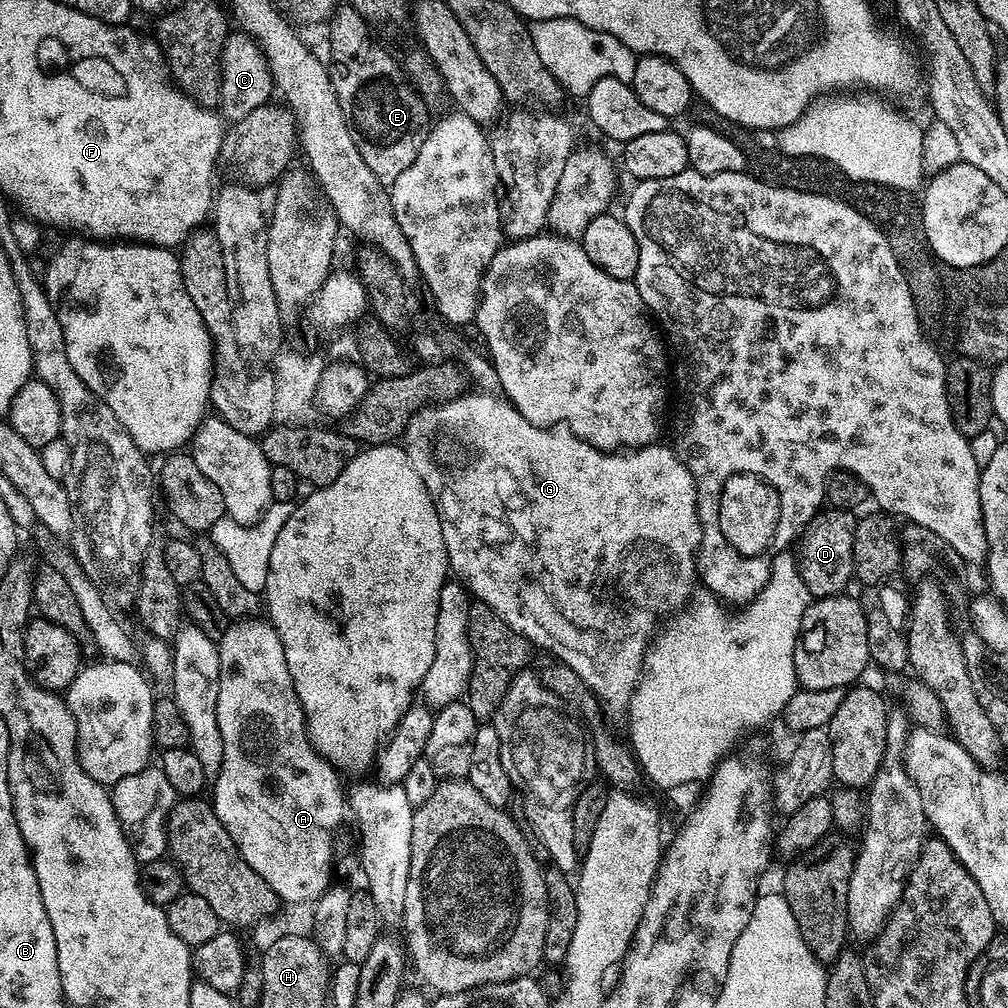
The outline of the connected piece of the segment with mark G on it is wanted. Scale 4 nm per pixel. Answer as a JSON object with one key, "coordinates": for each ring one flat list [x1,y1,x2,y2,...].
{"coordinates":[[465,394,445,404,421,408,412,415,402,437,405,454,410,458,414,470,418,470,426,490,436,503,436,513,442,522,442,542,446,542,449,569,479,603,490,606,490,610,501,616,518,635,525,636,529,644,537,649,545,648,546,651,553,652,559,663,574,670,589,690,605,703,607,701,620,710,627,709,631,691,642,671,655,612,667,600,682,595,692,576,694,580,697,575,696,549,702,529,696,514,696,483,675,451,668,446,663,448,660,442,647,444,645,448,628,450,623,454,601,452,588,441,579,440,572,432,557,430,555,427,539,428,526,422,520,411,499,395,472,395]]}

